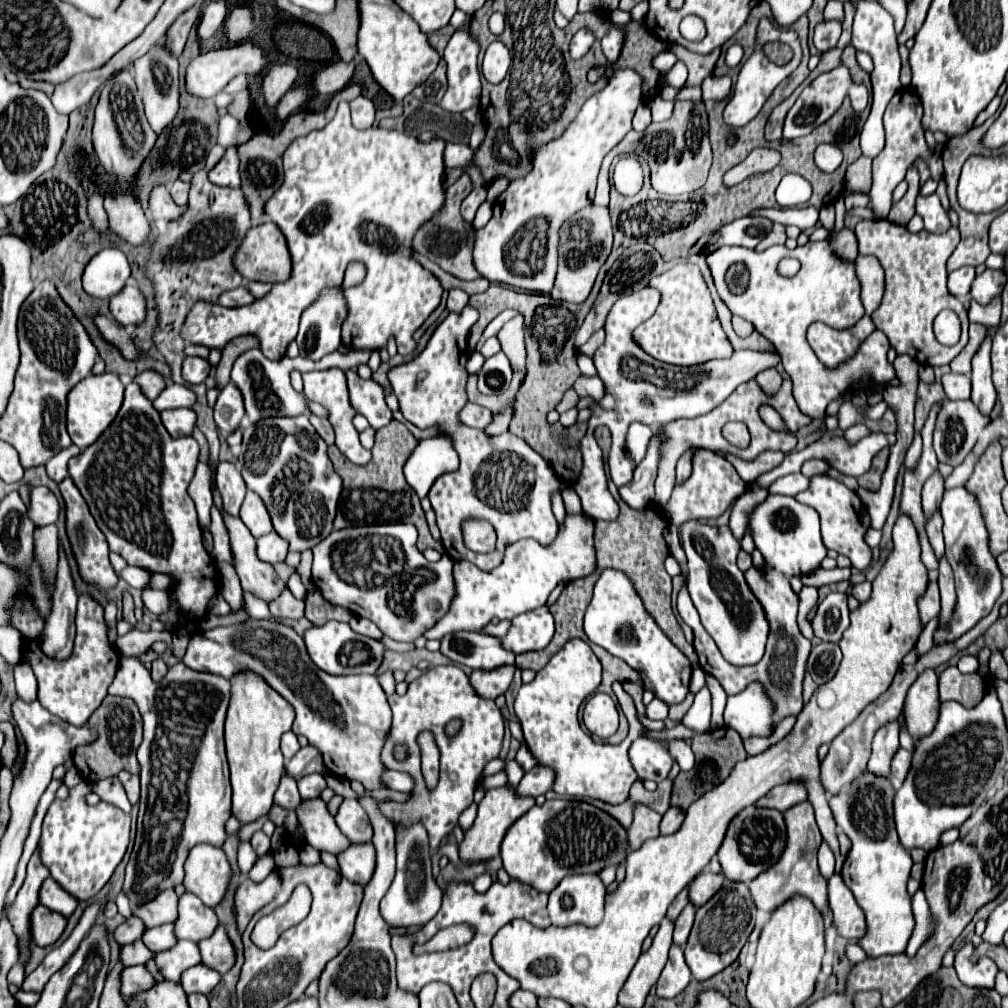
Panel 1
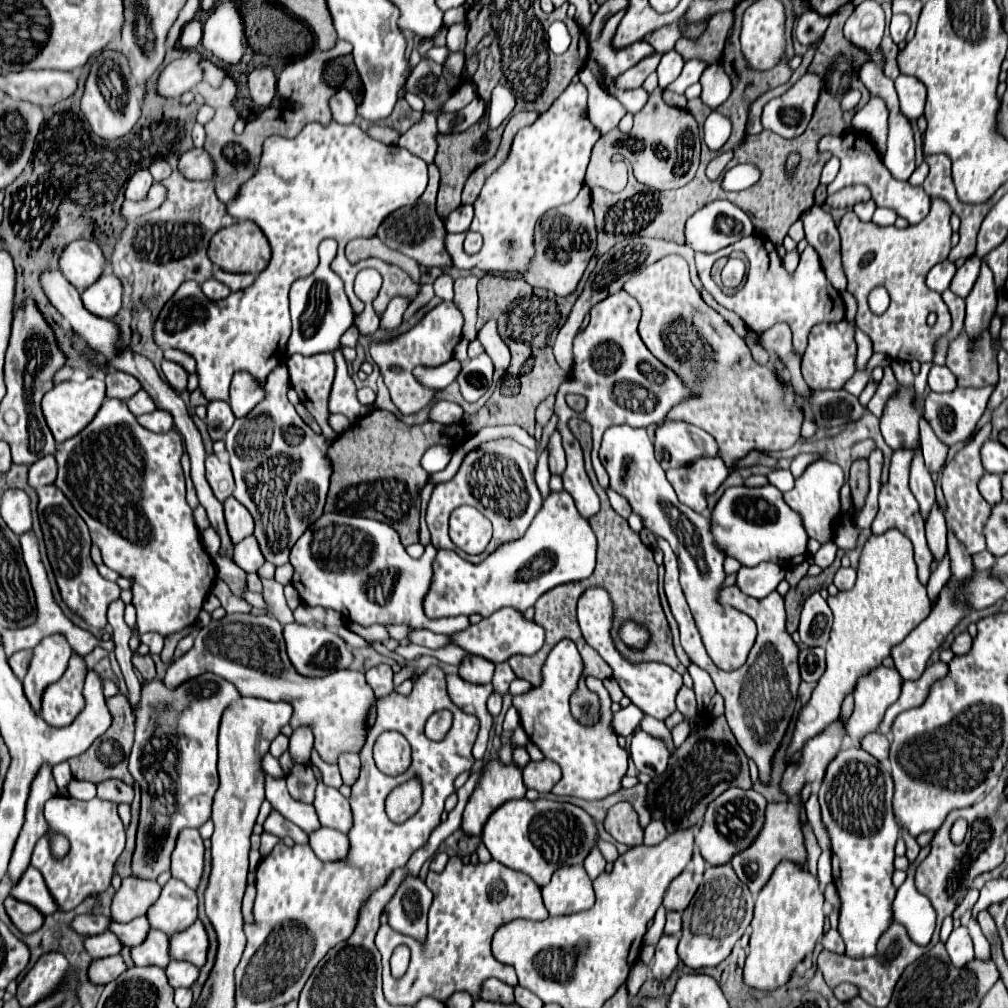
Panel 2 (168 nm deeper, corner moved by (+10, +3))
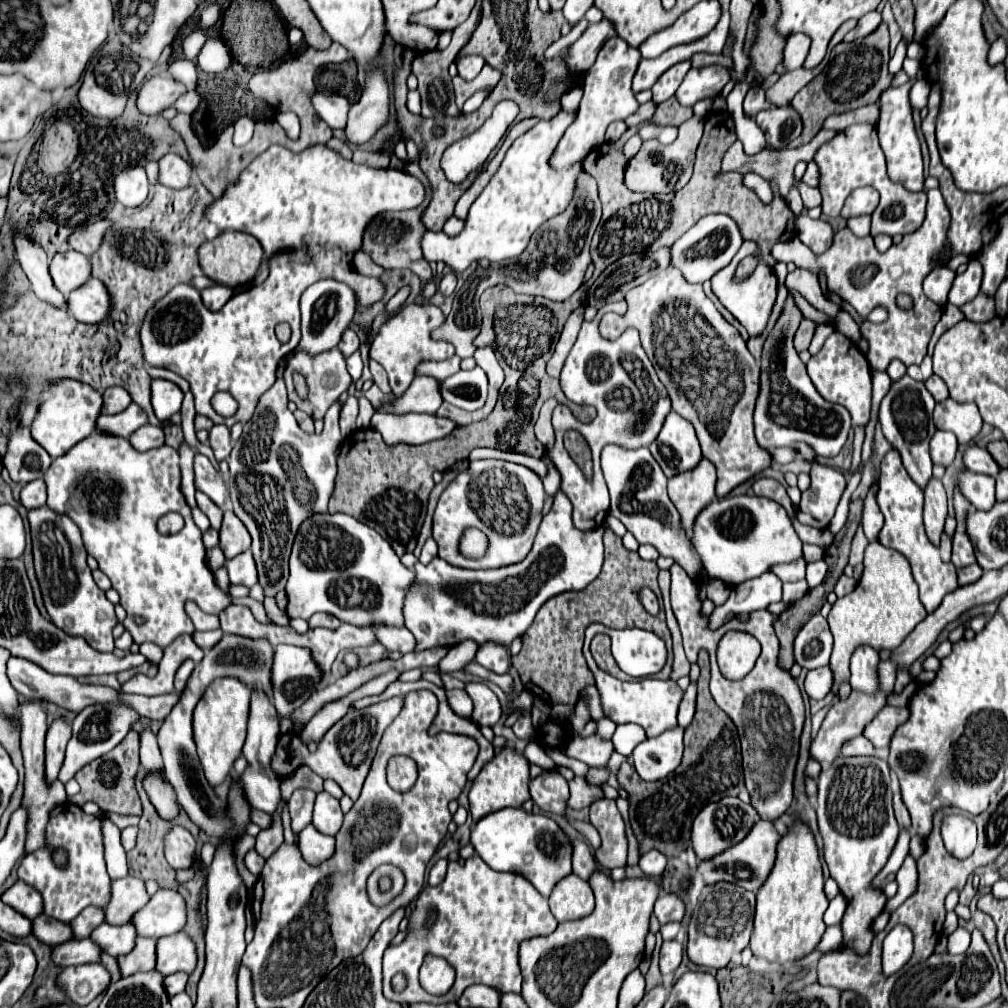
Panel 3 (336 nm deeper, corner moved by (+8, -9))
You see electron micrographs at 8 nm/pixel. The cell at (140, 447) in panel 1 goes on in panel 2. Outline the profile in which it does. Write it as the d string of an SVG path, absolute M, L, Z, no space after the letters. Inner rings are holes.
M106 399L100 407L100 411L96 413L94 421L90 421L90 425L80 431L76 437L70 437L68 441L60 443L56 447L56 463L58 463L58 477L54 481L54 485L68 497L68 501L72 503L72 507L78 511L78 515L86 521L88 529L90 529L90 537L92 543L98 545L100 553L102 553L102 561L104 565L108 565L112 571L116 571L120 577L132 579L132 605L136 607L136 615L138 615L138 633L144 635L148 631L160 633L162 637L168 637L176 631L182 631L188 625L194 625L198 621L198 613L202 609L204 599L208 597L214 581L216 581L216 567L210 559L210 555L204 551L202 543L200 543L200 533L196 529L196 521L192 515L190 505L186 503L186 489L184 489L184 473L182 473L182 465L180 465L180 457L184 453L184 445L182 445L182 437L180 433L174 429L174 437L162 437L156 435L148 429L142 429L142 425L136 421L136 417L128 411L128 405L120 399Z

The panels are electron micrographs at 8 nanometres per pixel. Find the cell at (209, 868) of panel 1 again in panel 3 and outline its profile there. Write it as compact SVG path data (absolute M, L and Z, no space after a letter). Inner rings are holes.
M172 827L166 835L166 859L172 869L190 869L196 863L196 839L184 827Z

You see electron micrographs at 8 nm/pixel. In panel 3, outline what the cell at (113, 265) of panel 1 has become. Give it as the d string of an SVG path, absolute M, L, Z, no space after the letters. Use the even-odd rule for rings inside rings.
M78 251L56 253L50 261L50 275L58 291L68 295L92 277L90 259Z

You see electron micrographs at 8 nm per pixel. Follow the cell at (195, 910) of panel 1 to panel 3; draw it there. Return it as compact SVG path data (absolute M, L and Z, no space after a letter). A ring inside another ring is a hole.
M160 889L152 895L142 913L134 915L134 927L140 937L168 937L186 925L186 901L176 889Z

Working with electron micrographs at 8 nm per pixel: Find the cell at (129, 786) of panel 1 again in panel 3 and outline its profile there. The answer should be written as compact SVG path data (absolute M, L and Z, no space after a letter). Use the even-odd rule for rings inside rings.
M100 811L100 815L108 817L114 825L118 825L118 829L124 829L128 825L138 825L138 817L136 815L120 815L120 813L110 813L110 811Z

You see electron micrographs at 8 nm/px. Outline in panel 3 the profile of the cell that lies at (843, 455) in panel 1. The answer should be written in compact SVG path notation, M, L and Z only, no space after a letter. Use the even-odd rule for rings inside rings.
M908 375L892 383L888 395L882 399L882 405L880 405L882 433L888 439L888 443L900 453L908 475L920 489L926 489L928 481L932 479L932 461L928 455L928 441L936 431L934 421L932 421L932 411L934 411L932 395L924 387L924 383L914 381Z

